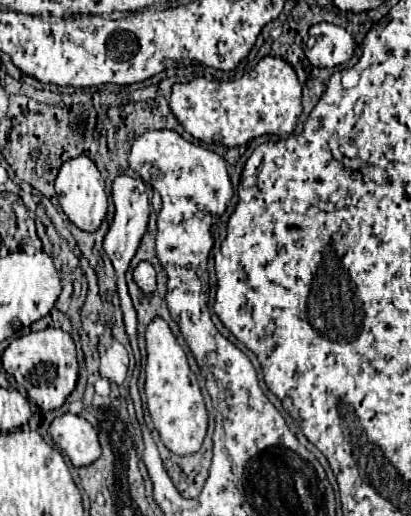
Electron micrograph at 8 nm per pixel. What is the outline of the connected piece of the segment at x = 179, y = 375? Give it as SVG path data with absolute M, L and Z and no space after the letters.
M163 319L151 321L145 337L147 337L145 397L147 397L147 409L153 419L153 425L159 431L161 443L171 453L193 455L195 451L199 451L209 425L209 415L205 409L199 383L187 365L185 351L181 349L169 325Z

